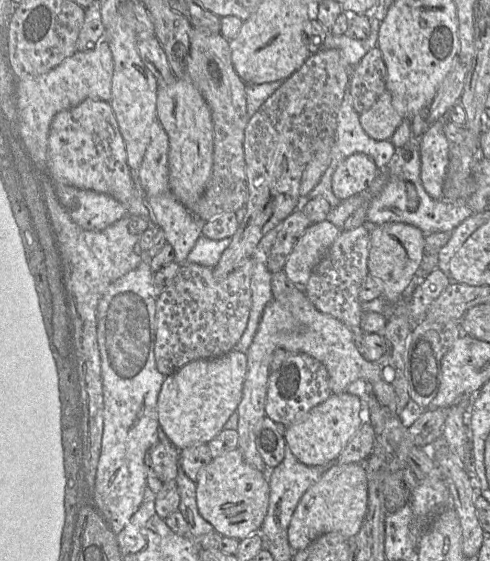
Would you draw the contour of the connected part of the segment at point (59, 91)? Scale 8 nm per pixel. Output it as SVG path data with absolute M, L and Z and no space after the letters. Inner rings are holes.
M100 40L94 49L77 51L46 74L16 82L16 105L22 138L40 172L47 170L48 136L54 116L79 105L86 99L111 100L114 61L107 40Z

